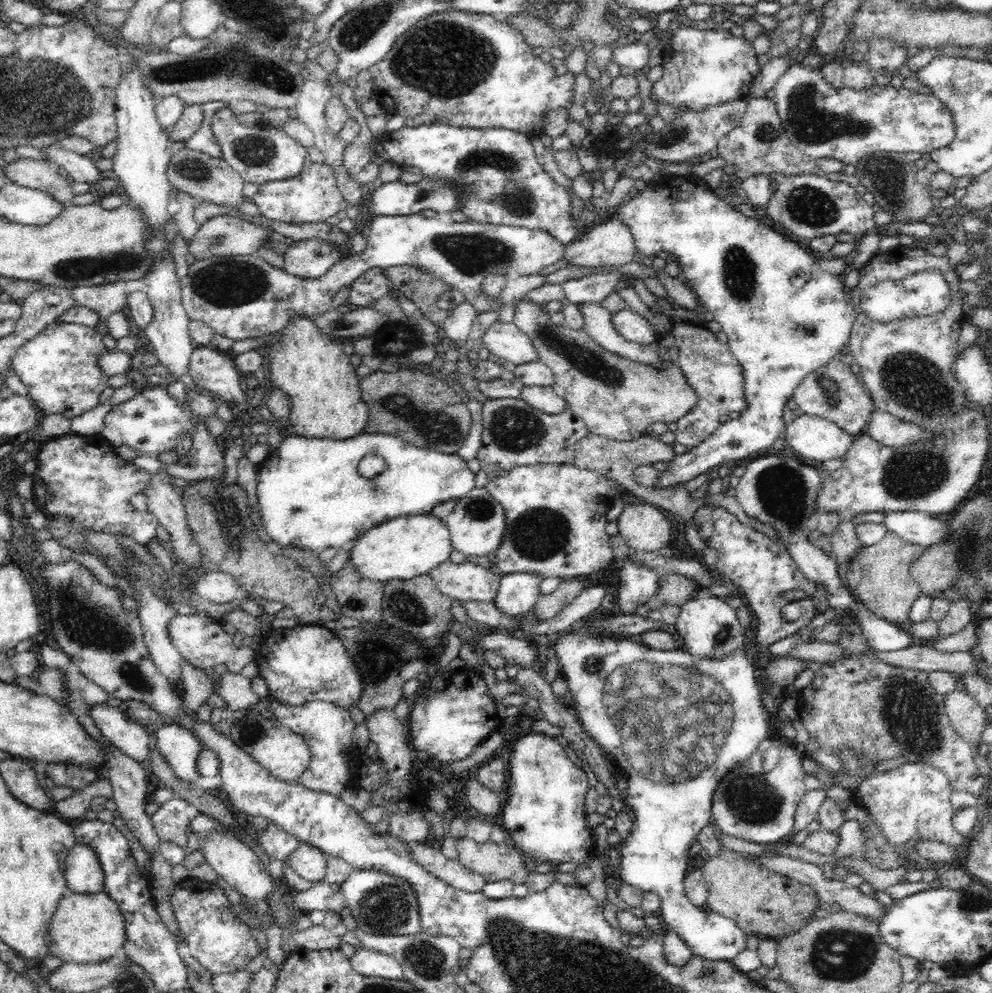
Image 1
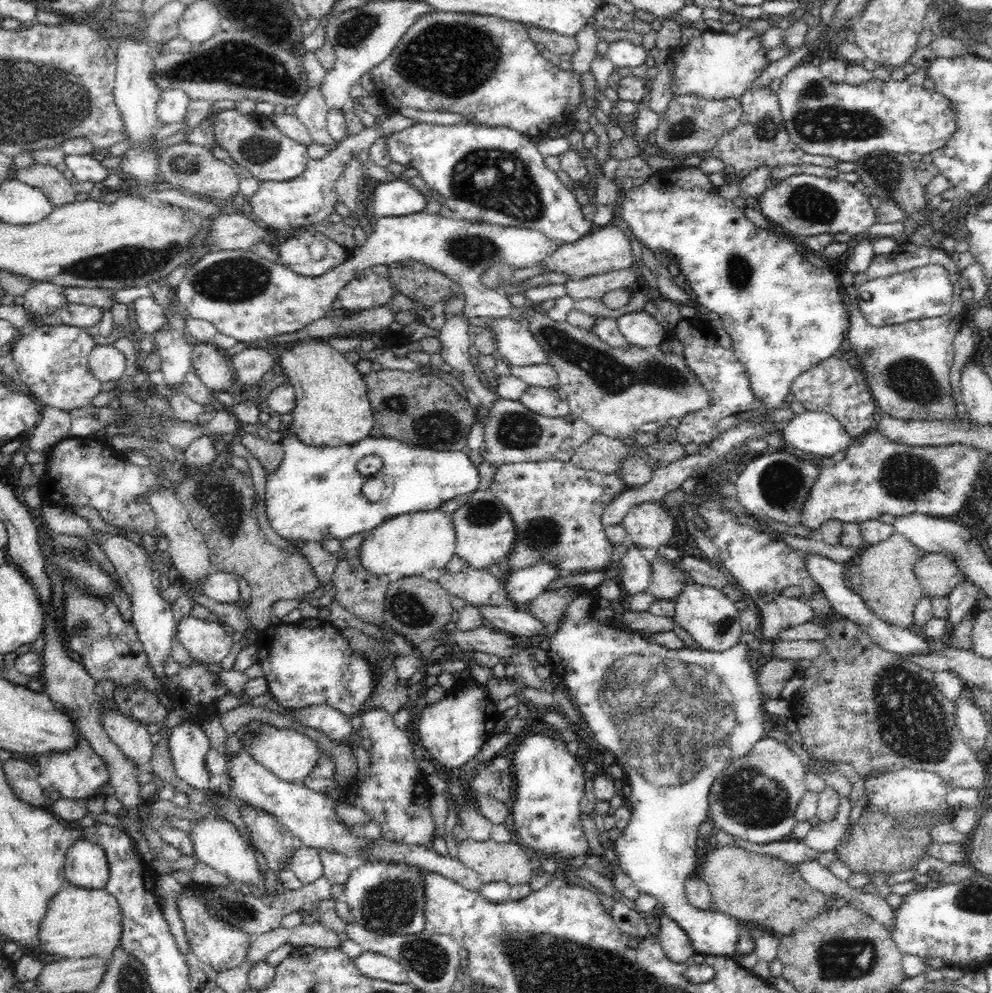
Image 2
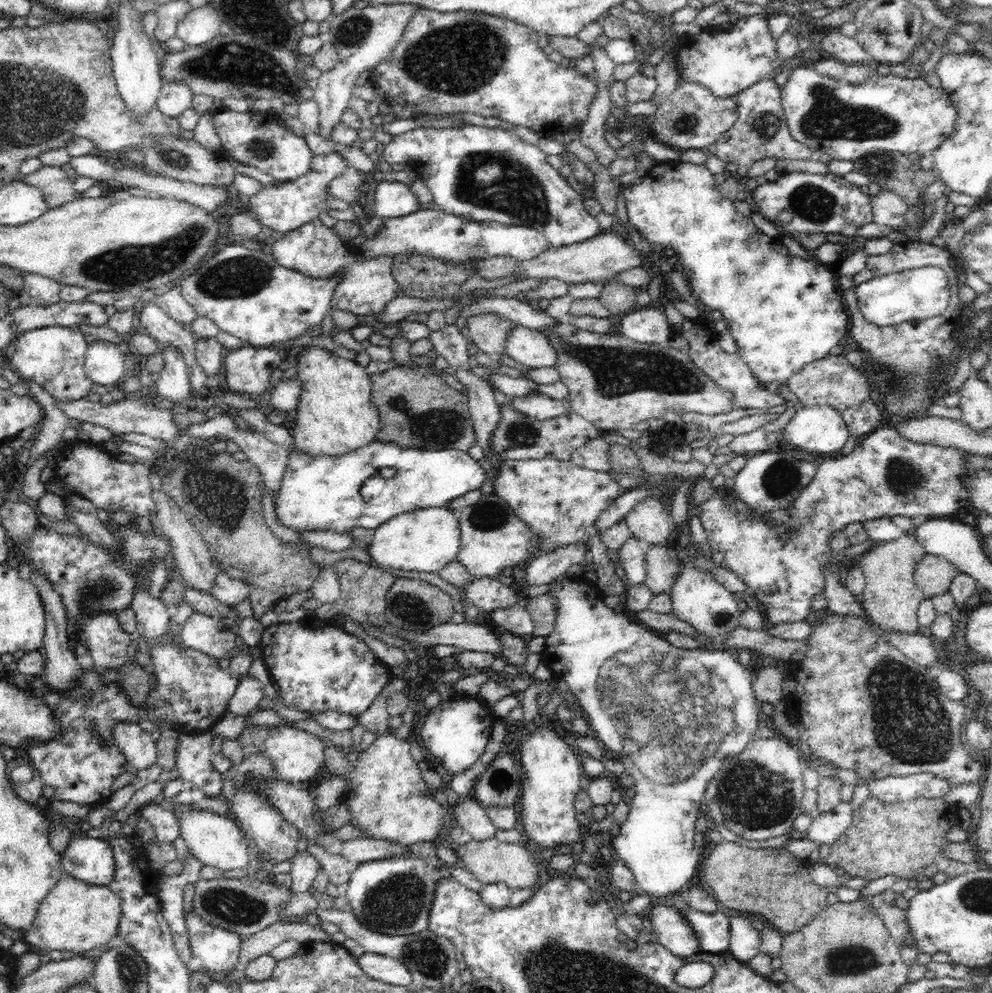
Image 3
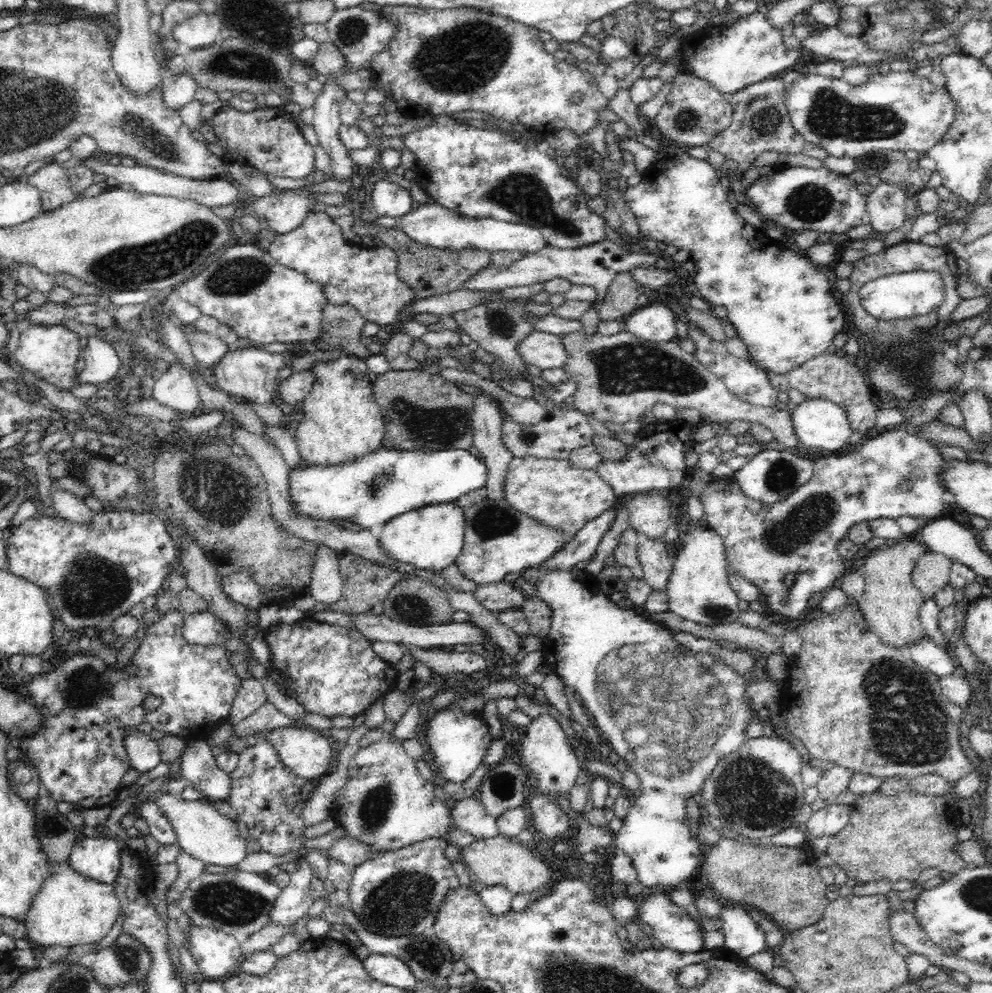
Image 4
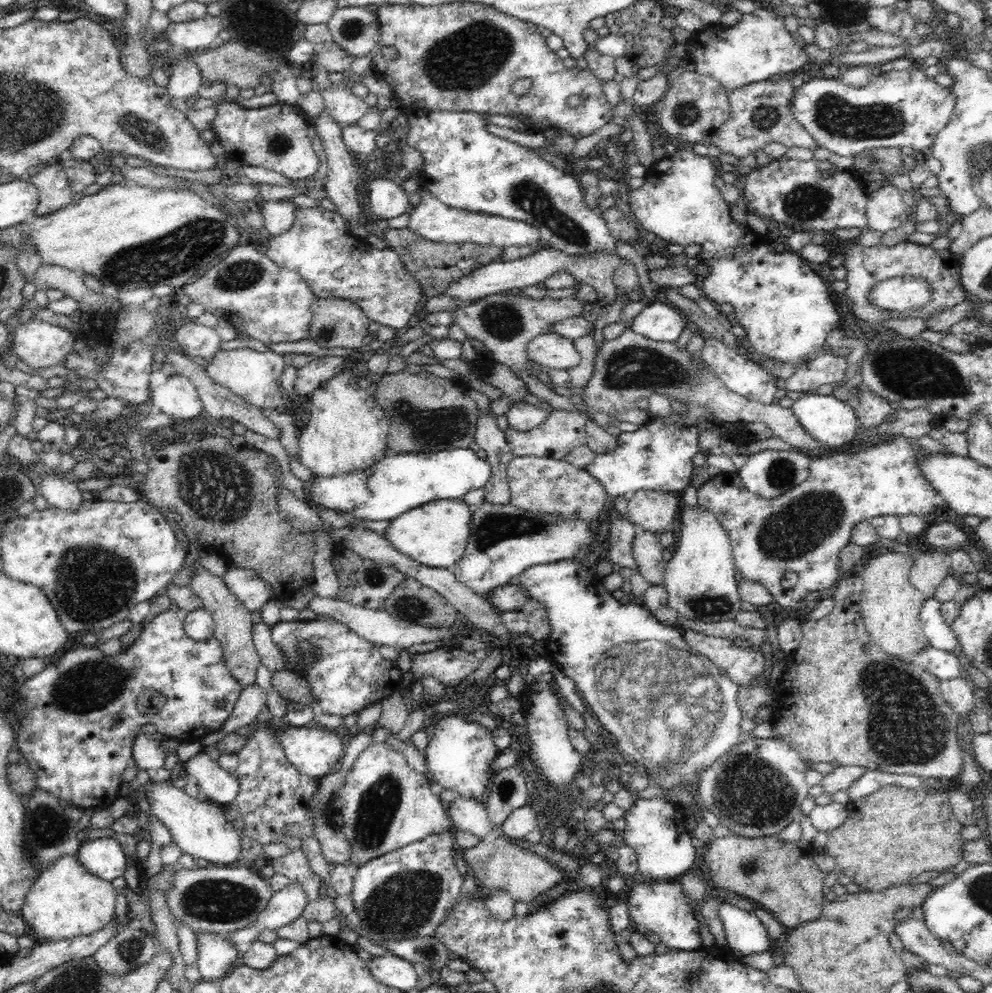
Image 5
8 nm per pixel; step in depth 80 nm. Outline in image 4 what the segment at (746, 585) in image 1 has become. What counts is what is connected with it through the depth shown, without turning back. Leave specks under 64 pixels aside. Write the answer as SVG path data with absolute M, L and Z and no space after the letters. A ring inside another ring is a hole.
M892 427L891 431L873 433L865 438L852 453L840 454L840 456L826 456L826 458L816 460L813 464L813 476L811 480L794 490L788 497L784 497L784 500L778 500L774 502L774 504L764 504L763 501L752 500L746 497L734 477L723 477L718 479L718 482L710 484L706 490L702 490L699 500L703 505L703 515L707 523L719 533L719 536L724 537L724 544L727 544L728 549L728 568L731 573L742 575L746 580L749 580L756 586L762 598L767 602L771 612L781 614L781 616L787 618L788 621L796 621L796 618L800 618L800 616L804 614L804 610L806 610L806 606L808 606L808 600L810 600L810 596L812 596L814 592L822 592L832 588L832 586L838 583L840 576L844 574L845 560L837 553L837 546L846 538L847 532L851 530L851 526L859 522L884 517L895 519L900 518L900 516L912 516L912 518L924 517L931 520L946 512L946 508L951 504L951 501L950 498L948 498L948 492L945 491L945 488L942 488L940 479L936 476L939 466L944 461L946 461L946 458L928 441L919 439L917 436L912 436L902 429L893 430ZM792 573L797 573L797 575L791 587L788 587L784 583L784 578Z

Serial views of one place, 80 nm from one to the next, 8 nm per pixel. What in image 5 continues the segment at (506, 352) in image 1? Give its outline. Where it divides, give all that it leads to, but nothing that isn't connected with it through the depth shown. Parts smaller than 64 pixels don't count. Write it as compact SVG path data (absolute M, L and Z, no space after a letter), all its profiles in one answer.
M555 332L536 336L526 348L530 361L546 369L568 371L580 364L581 356L576 351L574 341Z

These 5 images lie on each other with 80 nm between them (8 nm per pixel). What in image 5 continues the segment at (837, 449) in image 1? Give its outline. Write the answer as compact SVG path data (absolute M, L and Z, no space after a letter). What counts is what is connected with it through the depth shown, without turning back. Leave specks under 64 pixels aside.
M816 393L795 395L794 399L791 410L814 440L839 448L854 439L860 425L855 410L847 402Z

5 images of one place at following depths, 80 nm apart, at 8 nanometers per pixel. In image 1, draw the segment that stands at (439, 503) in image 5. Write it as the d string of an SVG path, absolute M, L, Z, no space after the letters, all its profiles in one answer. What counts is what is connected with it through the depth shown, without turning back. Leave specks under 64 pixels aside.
M433 514L400 516L387 520L357 538L349 546L349 561L368 580L410 580L426 575L450 558L454 549L446 521Z

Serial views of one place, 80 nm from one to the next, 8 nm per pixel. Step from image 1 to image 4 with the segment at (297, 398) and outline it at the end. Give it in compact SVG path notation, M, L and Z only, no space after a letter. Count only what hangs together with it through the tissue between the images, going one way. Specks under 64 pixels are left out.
M346 355L329 362L316 362L311 368L316 382L299 405L304 418L292 429L302 460L309 466L332 468L380 450L387 422L373 397L378 375L370 372L366 360Z

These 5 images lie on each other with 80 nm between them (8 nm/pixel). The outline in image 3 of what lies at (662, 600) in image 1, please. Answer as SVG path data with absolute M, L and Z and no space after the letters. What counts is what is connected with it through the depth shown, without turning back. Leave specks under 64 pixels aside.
M650 544L649 551L644 554L644 561L646 561L644 584L652 594L670 594L677 573L680 572L680 565L668 555L668 545Z

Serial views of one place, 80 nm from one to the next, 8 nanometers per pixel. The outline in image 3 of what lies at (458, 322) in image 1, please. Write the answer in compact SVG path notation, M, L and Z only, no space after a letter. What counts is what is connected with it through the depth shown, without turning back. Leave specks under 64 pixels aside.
M456 323L432 331L428 337L436 353L448 361L448 366L458 371L469 371L474 365L473 358L468 356L467 338L465 329L461 329Z

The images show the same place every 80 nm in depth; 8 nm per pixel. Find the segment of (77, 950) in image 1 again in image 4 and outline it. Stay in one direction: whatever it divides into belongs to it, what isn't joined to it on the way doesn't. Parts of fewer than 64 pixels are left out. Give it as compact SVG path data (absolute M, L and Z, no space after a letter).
M61 862L60 872L52 872L46 876L42 886L36 894L28 912L25 914L24 923L27 936L46 948L50 946L76 946L76 944L90 944L108 936L108 932L118 914L121 913L119 899L116 897L113 884L104 884L94 881L82 873L72 869L69 862Z

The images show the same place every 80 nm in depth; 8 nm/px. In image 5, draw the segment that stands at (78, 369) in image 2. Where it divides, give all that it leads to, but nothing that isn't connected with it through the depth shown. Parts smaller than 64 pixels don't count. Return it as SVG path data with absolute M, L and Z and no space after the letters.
M33 318L12 333L13 352L31 369L62 366L79 336L68 329Z

